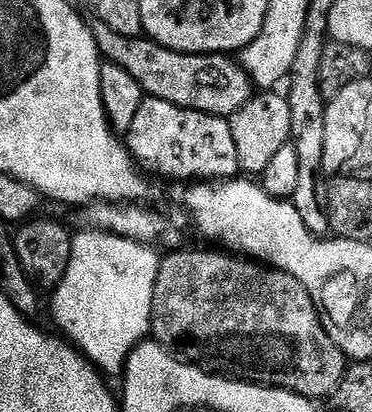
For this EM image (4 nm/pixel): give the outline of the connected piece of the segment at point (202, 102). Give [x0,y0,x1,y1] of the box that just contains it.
[89,17,253,119]

